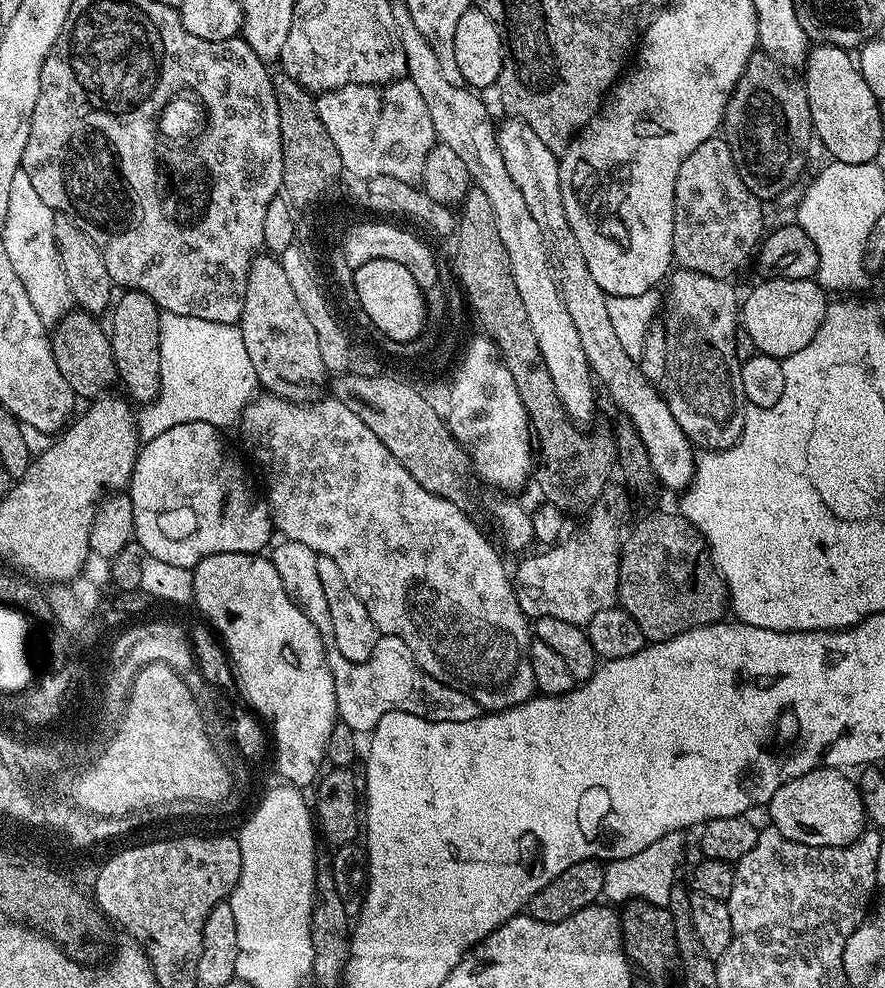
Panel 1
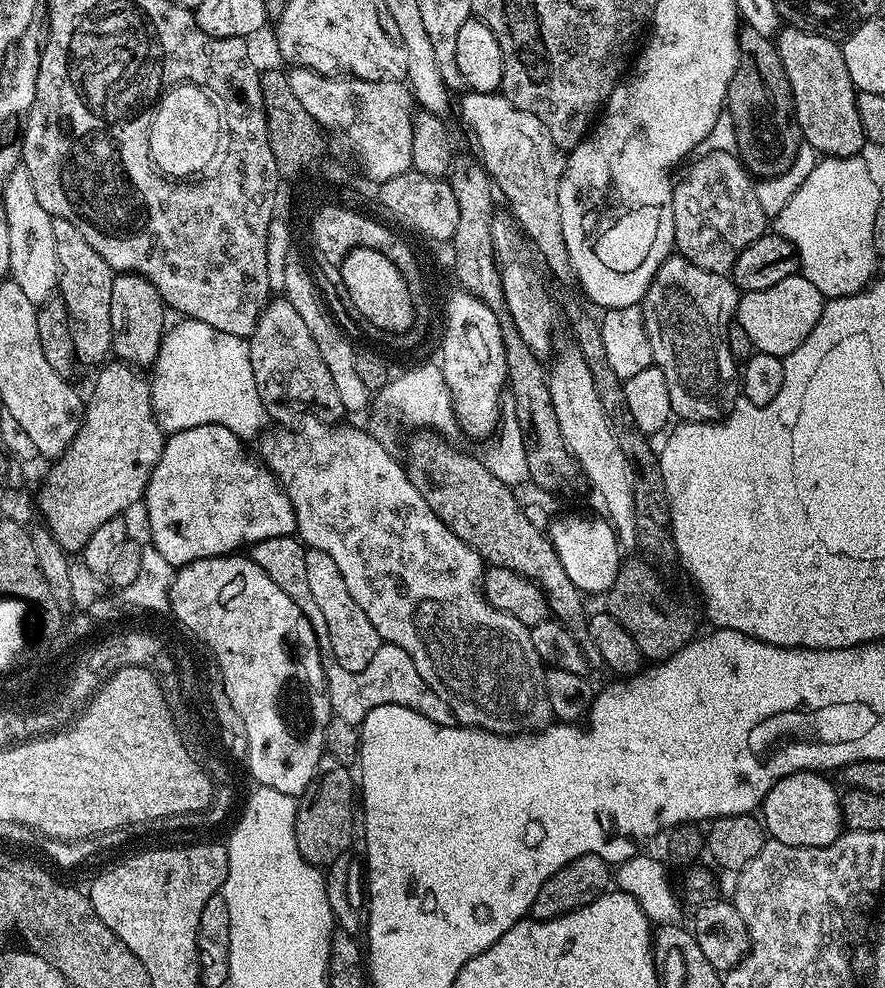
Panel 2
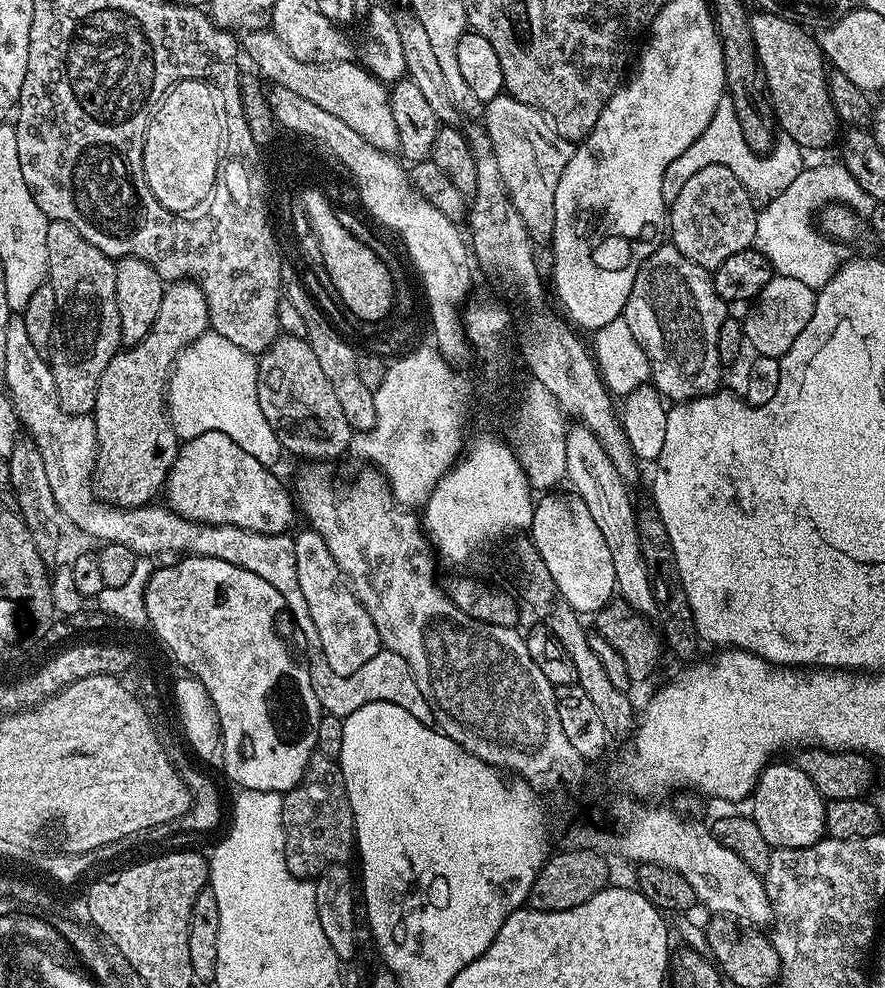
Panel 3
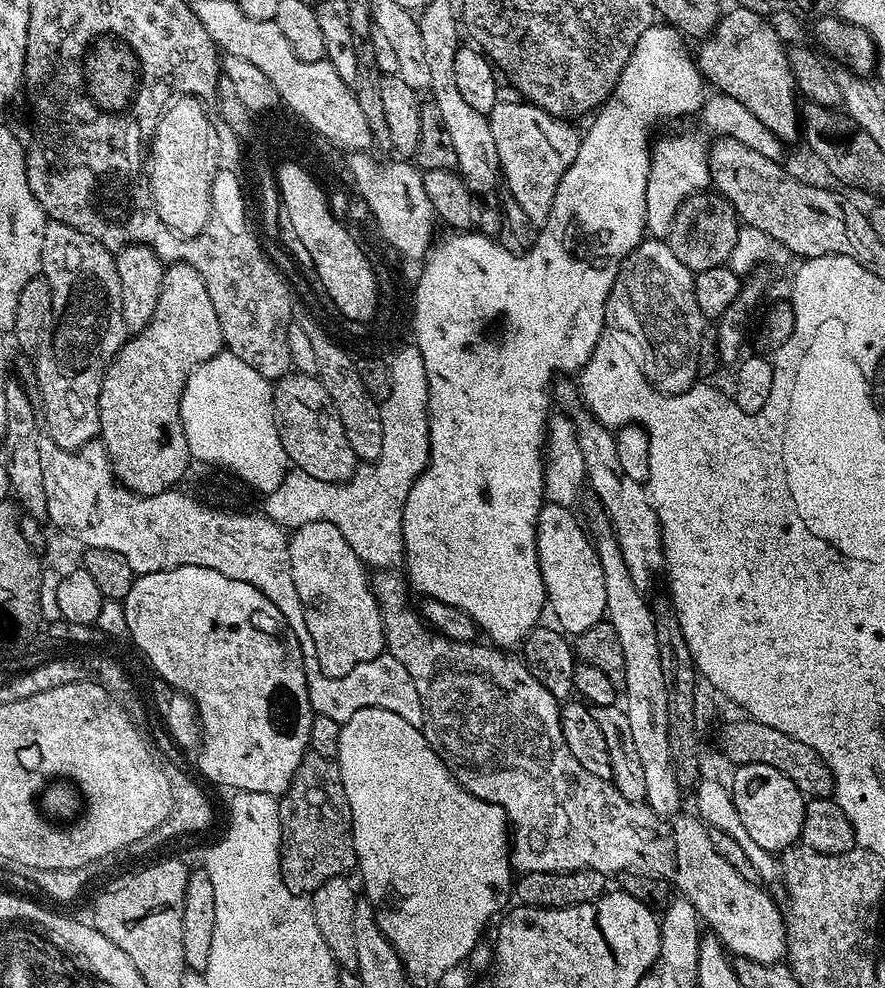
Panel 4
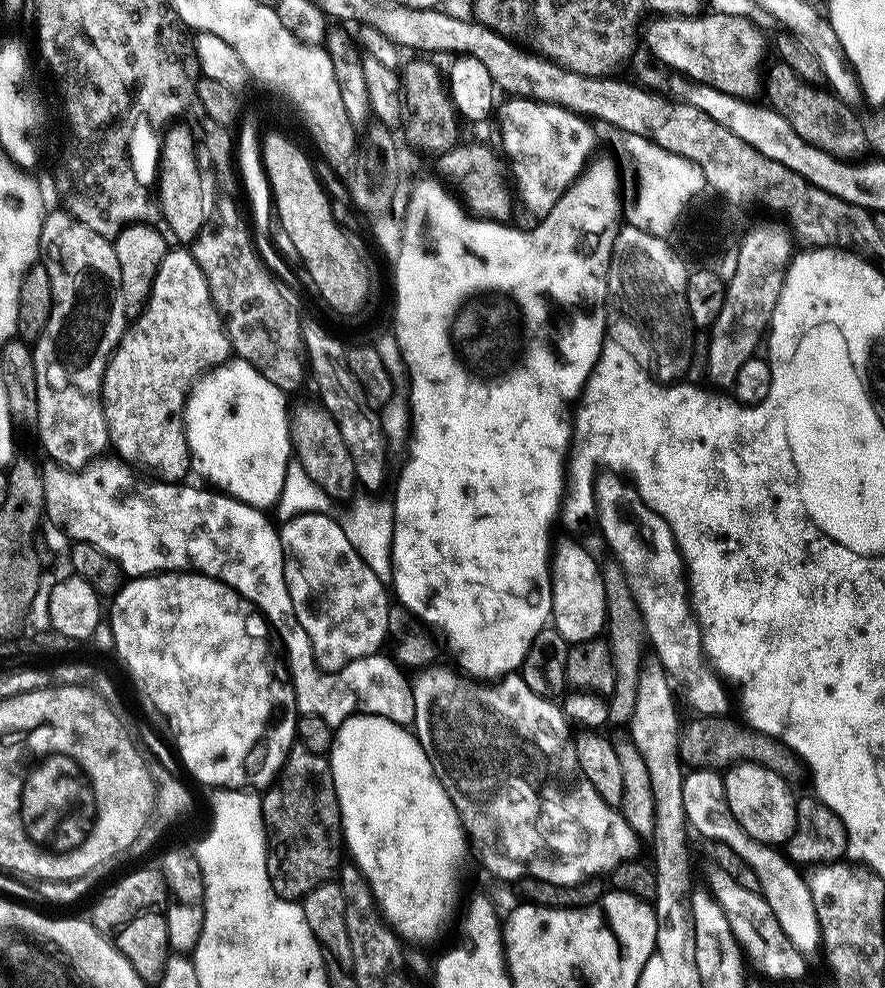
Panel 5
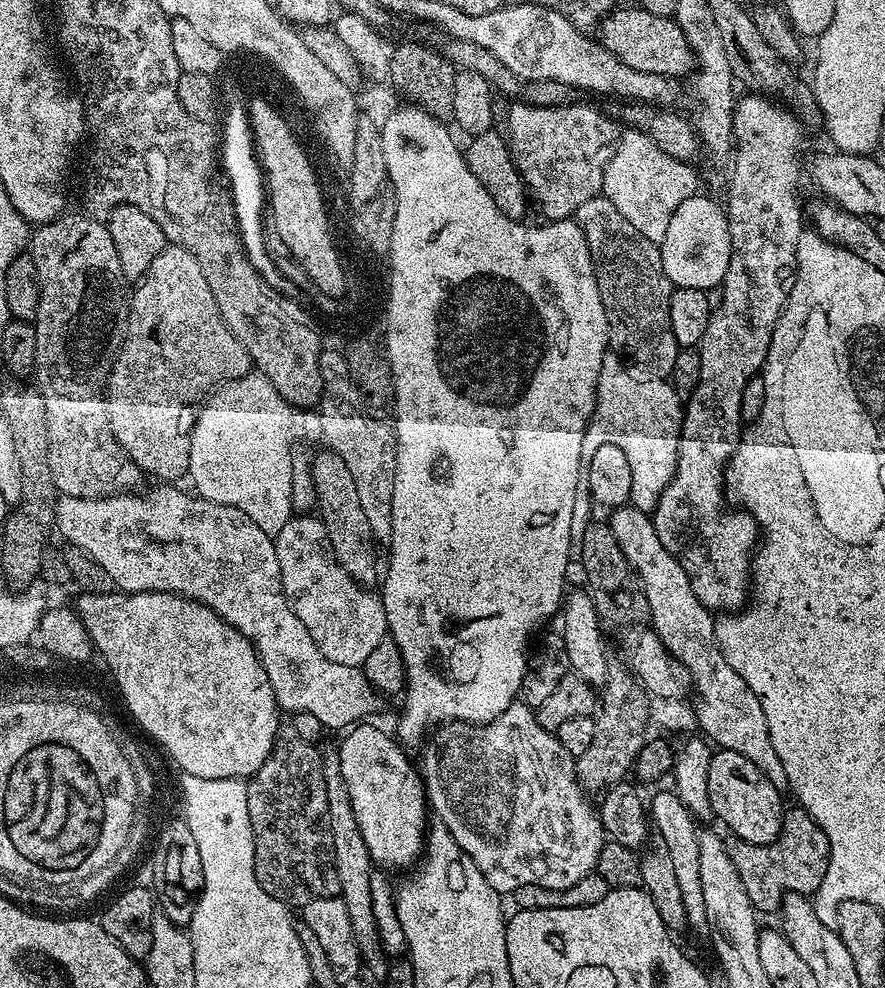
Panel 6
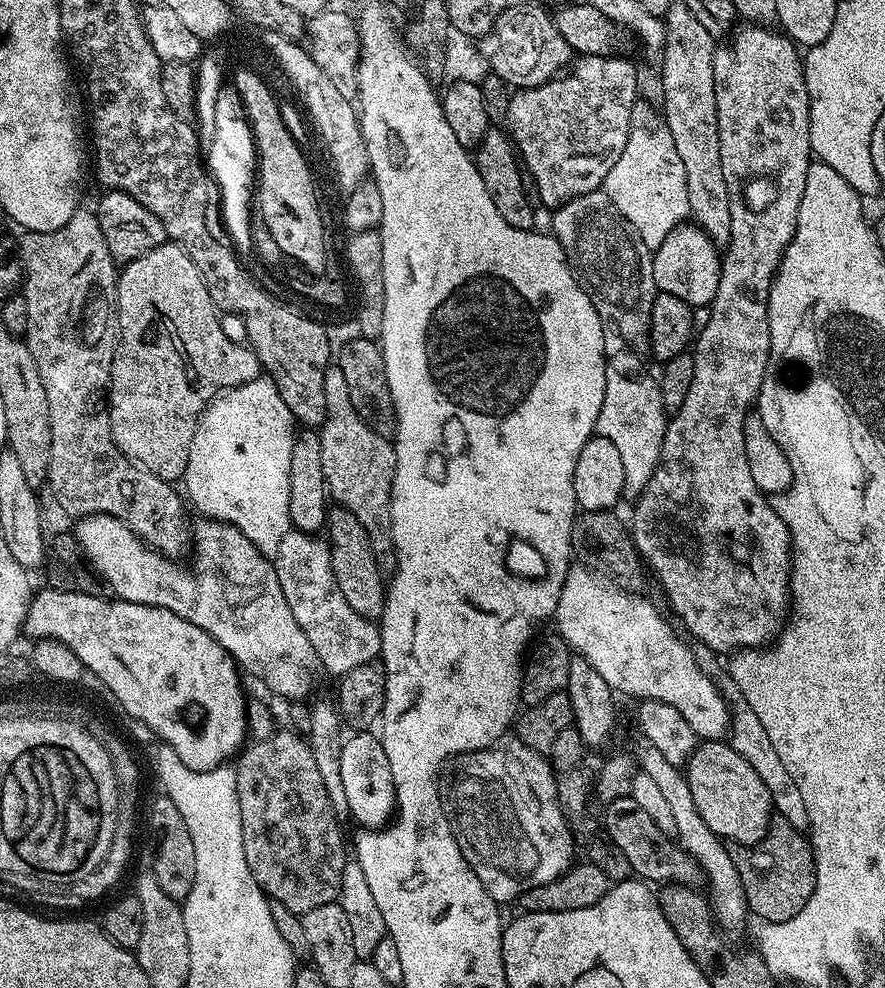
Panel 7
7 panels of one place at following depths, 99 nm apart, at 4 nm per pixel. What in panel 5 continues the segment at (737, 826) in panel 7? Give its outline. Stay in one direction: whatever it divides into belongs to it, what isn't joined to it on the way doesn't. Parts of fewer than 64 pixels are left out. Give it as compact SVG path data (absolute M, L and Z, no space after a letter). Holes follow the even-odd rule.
M741 762L723 773L724 801L738 826L750 838L773 846L787 845L796 818L797 797L788 789L789 781L760 764Z

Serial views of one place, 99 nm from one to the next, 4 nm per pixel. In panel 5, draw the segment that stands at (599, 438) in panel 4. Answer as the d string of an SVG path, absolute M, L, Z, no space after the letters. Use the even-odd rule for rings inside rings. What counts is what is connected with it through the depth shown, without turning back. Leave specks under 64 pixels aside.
M604 478L597 479L594 485L594 520L600 523L600 532L604 535L604 540L608 543L608 548L613 552L611 554L614 560L620 564L622 570L625 572L625 576L629 582L630 594L633 596L634 602L637 604L638 610L641 612L641 618L644 619L644 635L646 637L647 643L656 651L654 654L655 659L660 662L661 666L668 673L672 682L682 690L682 694L685 700L688 702L689 706L694 708L697 715L704 718L720 718L730 706L730 698L728 696L729 689L727 685L723 682L723 679L719 676L719 673L714 671L711 664L708 662L708 657L704 654L704 643L702 642L702 634L700 633L700 623L696 621L696 614L692 611L692 602L688 594L688 581L686 579L686 565L684 563L684 558L680 554L679 548L676 547L676 539L674 534L670 530L668 523L661 518L656 512L651 512L651 510L643 504L638 498L632 498L629 502L628 508L633 512L632 520L624 520L624 484L625 481L620 478L612 478L616 480L604 480Z

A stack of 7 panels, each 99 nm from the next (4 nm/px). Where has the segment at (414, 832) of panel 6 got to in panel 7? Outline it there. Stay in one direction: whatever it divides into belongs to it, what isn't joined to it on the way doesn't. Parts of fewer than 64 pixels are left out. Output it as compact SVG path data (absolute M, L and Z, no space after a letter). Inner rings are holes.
M360 730L344 741L342 758L342 790L346 790L346 802L350 816L368 830L379 830L393 819L396 806L396 787L390 774L386 750L380 744L379 735Z

